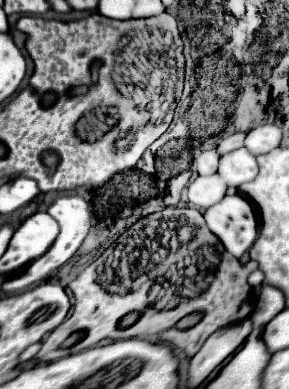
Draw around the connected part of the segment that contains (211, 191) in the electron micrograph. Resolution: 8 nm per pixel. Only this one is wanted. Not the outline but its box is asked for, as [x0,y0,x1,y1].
[186,174,226,210]

